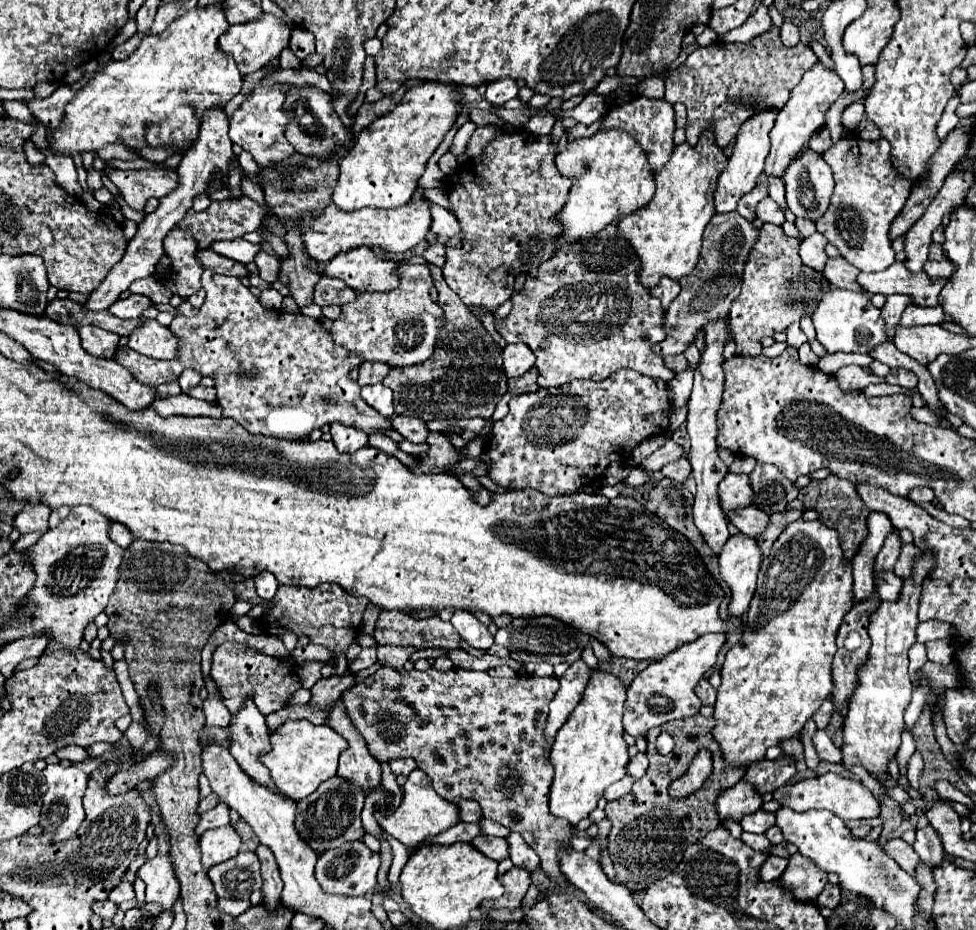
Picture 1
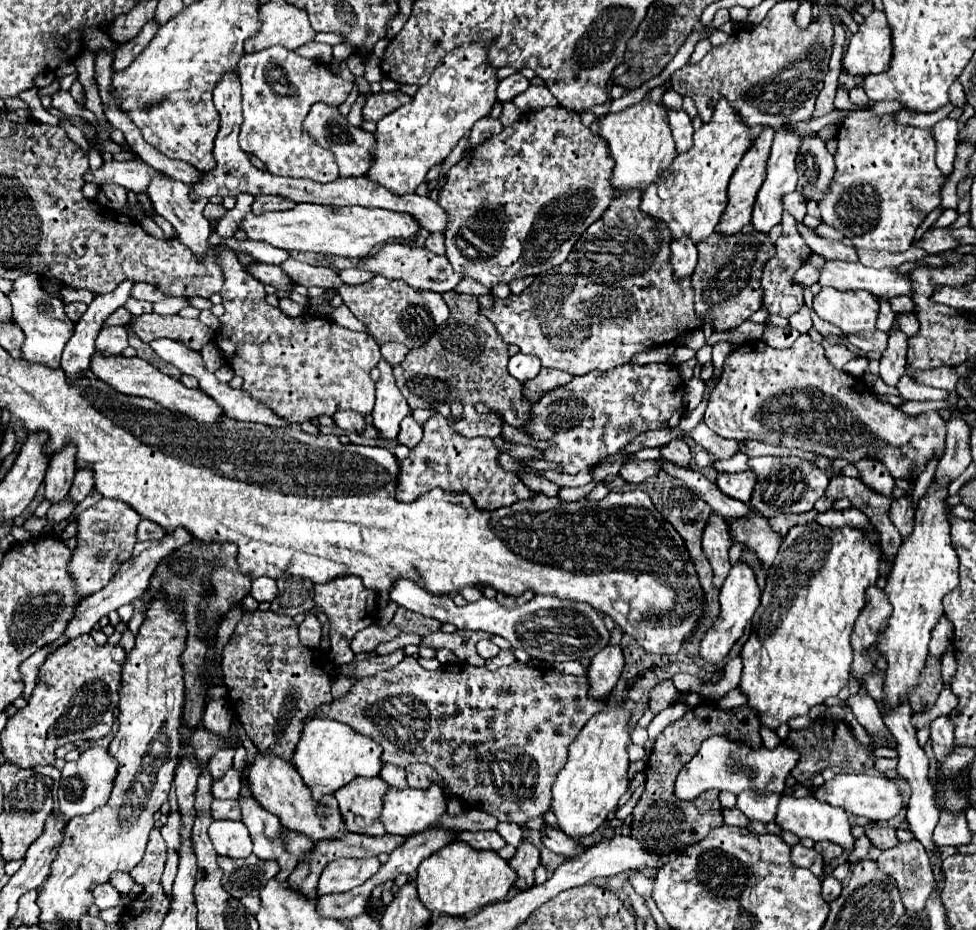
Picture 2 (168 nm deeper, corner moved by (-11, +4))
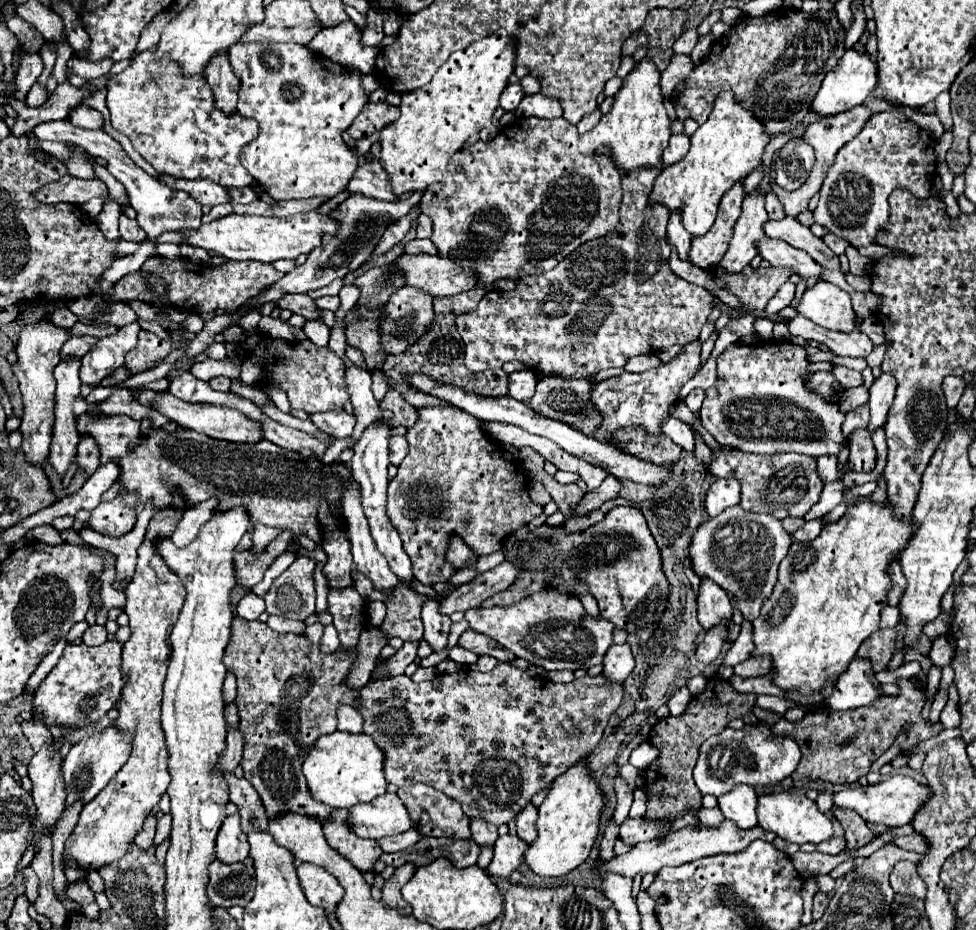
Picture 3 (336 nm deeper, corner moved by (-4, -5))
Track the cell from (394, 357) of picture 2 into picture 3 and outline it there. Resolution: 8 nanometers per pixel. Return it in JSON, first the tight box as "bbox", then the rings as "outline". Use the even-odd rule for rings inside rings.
{"bbox":[382,336,408,356],"outline":[[[382,336],[382,350],[384,350],[386,356],[390,356],[390,354],[398,356],[398,354],[402,354],[406,348],[408,348],[408,344],[404,344],[404,340],[394,338],[394,336]]]}

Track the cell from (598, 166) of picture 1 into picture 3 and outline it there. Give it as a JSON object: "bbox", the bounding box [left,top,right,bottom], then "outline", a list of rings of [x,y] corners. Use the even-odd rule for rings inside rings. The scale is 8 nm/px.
{"bbox":[579,58,670,172],"outline":[[[646,58],[624,78],[620,92],[616,94],[614,106],[602,120],[586,134],[580,136],[579,149],[582,154],[594,154],[600,146],[610,148],[610,158],[622,172],[634,172],[652,168],[662,162],[662,152],[668,148],[670,118],[664,110],[664,96],[660,92],[660,72]]]}

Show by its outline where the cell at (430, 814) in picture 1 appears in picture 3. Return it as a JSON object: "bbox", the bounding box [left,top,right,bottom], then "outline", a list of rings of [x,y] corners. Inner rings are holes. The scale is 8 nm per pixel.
{"bbox":[350,794,412,838],"outline":[[[382,794],[372,802],[356,804],[350,810],[350,824],[362,838],[396,836],[412,828],[412,818],[396,794]]]}

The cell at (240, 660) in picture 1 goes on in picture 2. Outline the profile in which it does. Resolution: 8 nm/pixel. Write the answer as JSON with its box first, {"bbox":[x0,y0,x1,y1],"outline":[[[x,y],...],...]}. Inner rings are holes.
{"bbox":[223,611,339,763],"outline":[[[243,611],[242,619],[238,623],[229,639],[229,643],[223,647],[223,683],[227,687],[227,703],[231,707],[231,711],[237,715],[239,723],[243,725],[247,737],[253,741],[253,745],[257,747],[257,751],[271,751],[273,755],[279,755],[281,759],[287,759],[287,763],[291,763],[291,755],[295,753],[295,743],[299,743],[299,735],[303,735],[303,723],[307,723],[321,705],[331,705],[333,695],[331,695],[331,681],[339,675],[337,665],[331,661],[331,657],[327,655],[327,651],[323,649],[309,649],[299,641],[299,625],[293,621],[293,617],[287,615],[273,615],[271,611]]]}

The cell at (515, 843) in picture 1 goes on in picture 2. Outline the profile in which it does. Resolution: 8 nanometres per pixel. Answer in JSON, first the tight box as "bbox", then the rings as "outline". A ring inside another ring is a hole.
{"bbox":[495,823,523,847],"outline":[[[499,823],[495,831],[505,839],[505,843],[509,843],[509,845],[513,845],[513,847],[517,847],[517,845],[523,841],[523,829],[517,827],[517,825]]]}

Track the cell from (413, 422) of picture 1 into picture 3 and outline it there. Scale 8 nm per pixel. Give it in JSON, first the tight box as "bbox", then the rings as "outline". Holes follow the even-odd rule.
{"bbox":[390,436,408,466],"outline":[[[392,436],[390,440],[390,464],[398,466],[408,454],[408,442],[404,436]]]}

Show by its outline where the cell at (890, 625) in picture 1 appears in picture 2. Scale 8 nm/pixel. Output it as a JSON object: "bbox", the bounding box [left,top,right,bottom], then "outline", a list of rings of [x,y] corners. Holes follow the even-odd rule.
{"bbox":[879,487,959,705],"outline":[[[927,487],[925,495],[917,503],[915,527],[907,539],[903,539],[891,575],[887,577],[885,595],[893,605],[893,615],[889,627],[879,635],[879,653],[887,659],[889,667],[885,671],[885,701],[887,705],[899,705],[899,697],[907,697],[909,691],[917,687],[919,673],[927,659],[927,645],[931,639],[931,629],[943,615],[943,597],[959,585],[959,557],[951,543],[951,509],[947,505],[947,487],[935,489]]]}

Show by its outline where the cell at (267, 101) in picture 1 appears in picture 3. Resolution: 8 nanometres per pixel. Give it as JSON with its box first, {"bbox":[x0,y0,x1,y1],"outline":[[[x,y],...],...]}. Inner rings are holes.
{"bbox":[228,42,368,200],"outline":[[[236,42],[228,50],[228,58],[234,74],[240,80],[238,90],[238,114],[242,118],[254,118],[258,122],[258,138],[246,144],[240,152],[242,166],[266,188],[274,200],[292,198],[334,198],[340,194],[352,172],[356,170],[356,158],[342,140],[342,132],[352,124],[368,96],[360,84],[360,72],[356,68],[344,68],[340,64],[328,66],[322,56],[312,54],[300,44],[242,44]]]}

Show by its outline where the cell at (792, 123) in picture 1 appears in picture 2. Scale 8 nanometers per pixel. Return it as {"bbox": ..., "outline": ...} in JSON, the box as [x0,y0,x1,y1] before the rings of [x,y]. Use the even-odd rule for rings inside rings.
{"bbox":[751,127,803,233],"outline":[[[781,127],[773,139],[773,147],[771,147],[771,155],[767,159],[767,175],[765,181],[757,193],[757,201],[753,205],[753,215],[751,215],[751,225],[755,229],[755,233],[769,233],[773,225],[781,223],[781,213],[783,213],[783,195],[793,193],[797,187],[797,171],[795,171],[795,157],[797,157],[797,149],[799,143],[803,141],[803,137],[797,137],[793,133],[789,133],[785,127]]]}

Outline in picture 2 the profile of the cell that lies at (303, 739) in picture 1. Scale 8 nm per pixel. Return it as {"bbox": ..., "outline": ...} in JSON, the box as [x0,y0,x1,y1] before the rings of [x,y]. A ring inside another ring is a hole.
{"bbox":[295,717,383,799],"outline":[[[313,717],[303,727],[303,737],[295,751],[295,767],[307,787],[313,793],[313,799],[335,793],[339,787],[345,787],[355,777],[379,777],[383,767],[381,747],[371,737],[357,733],[349,725],[335,719]]]}

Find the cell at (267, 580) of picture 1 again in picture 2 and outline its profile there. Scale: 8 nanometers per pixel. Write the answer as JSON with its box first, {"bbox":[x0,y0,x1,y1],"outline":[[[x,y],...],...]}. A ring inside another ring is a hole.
{"bbox":[249,577,279,603],"outline":[[[267,577],[255,579],[253,585],[251,585],[251,591],[249,591],[249,595],[251,595],[257,603],[263,603],[263,601],[271,603],[271,601],[277,597],[277,593],[279,593],[279,591],[277,591],[275,579],[267,579]]]}

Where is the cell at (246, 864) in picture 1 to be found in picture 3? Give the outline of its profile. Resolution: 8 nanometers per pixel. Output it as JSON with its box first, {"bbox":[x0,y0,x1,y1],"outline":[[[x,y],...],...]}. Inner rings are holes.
{"bbox":[208,858,256,908],"outline":[[[246,858],[244,862],[224,864],[214,860],[208,866],[208,898],[212,904],[230,908],[230,906],[246,906],[256,888],[256,872],[254,862]]]}

